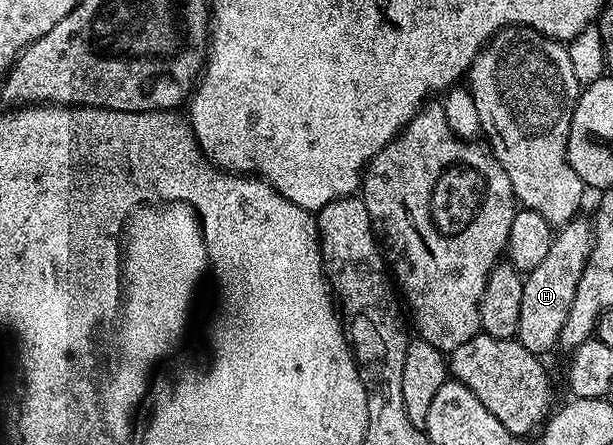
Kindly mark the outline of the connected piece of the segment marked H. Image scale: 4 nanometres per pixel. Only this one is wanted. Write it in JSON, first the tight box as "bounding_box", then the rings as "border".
{"bounding_box":[516,217,594,357],"border":[[[575,217],[565,223],[562,228],[550,240],[548,257],[536,265],[522,280],[524,297],[520,297],[520,325],[516,336],[518,343],[528,349],[528,353],[539,357],[545,356],[545,351],[559,346],[558,338],[564,329],[564,321],[568,321],[568,311],[572,309],[572,301],[576,297],[576,285],[580,285],[580,279],[586,269],[586,262],[590,256],[590,250],[594,244],[594,225],[589,218]]]}

